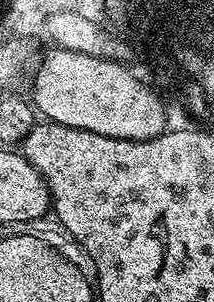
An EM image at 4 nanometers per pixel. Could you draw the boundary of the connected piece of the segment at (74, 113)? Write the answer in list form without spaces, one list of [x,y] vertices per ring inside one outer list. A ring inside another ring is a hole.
[[[51,49],[47,56],[43,59],[43,64],[35,71],[35,99],[33,98],[33,106],[44,120],[52,123],[60,123],[61,125],[69,125],[73,129],[81,129],[82,131],[92,131],[93,133],[101,133],[105,137],[117,137],[118,139],[132,139],[133,141],[145,141],[163,134],[163,128],[159,126],[159,122],[165,123],[165,117],[162,112],[164,110],[164,101],[148,84],[139,80],[135,76],[134,70],[130,66],[124,65],[113,60],[101,60],[95,56],[87,56],[85,53],[64,51],[60,49]]]

